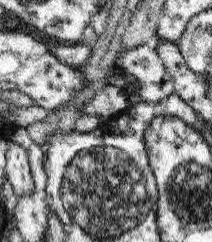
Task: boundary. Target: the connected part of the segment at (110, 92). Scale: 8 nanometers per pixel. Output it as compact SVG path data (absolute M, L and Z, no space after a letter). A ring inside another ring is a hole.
M106 84L96 98L85 106L85 114L102 114L106 122L110 122L120 115L125 115L128 108L129 102L125 92L115 85Z

